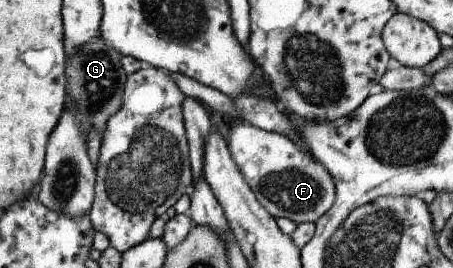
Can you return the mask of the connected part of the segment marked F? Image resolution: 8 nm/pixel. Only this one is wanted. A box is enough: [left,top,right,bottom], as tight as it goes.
[227,119,335,223]

